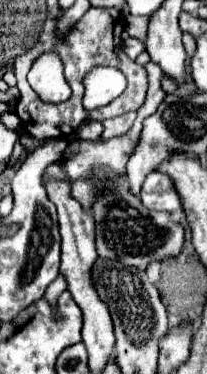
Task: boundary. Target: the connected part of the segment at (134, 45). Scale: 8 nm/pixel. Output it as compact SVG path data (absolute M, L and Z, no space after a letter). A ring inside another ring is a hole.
M129 37L129 39L125 41L125 53L127 53L131 59L135 59L143 49L145 49L145 47L143 47L143 41L139 41L139 39L135 39L135 37Z

